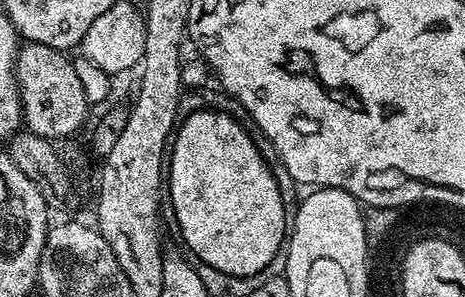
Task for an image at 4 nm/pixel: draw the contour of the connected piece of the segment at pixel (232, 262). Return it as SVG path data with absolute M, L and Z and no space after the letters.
M197 110L194 114L189 114L176 127L175 137L171 142L171 153L167 158L167 198L173 201L173 214L177 217L177 226L181 229L181 238L189 245L188 253L193 258L203 260L211 264L211 268L219 268L219 272L231 275L232 278L246 278L252 274L257 274L271 260L282 253L287 242L287 219L283 212L283 200L279 196L279 188L275 184L275 176L267 168L263 156L259 152L254 135L248 134L235 119L229 114L224 114L221 110Z

